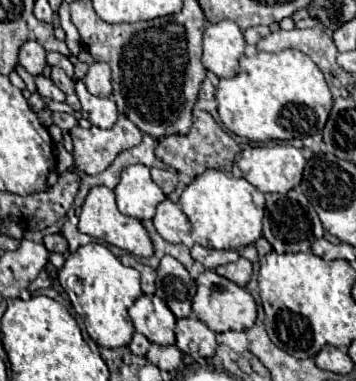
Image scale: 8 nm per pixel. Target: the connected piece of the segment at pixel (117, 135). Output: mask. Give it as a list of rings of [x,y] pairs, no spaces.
[[[120,114],[116,124],[108,130],[100,130],[98,126],[84,130],[76,126],[70,130],[70,136],[74,142],[72,156],[76,166],[92,176],[104,172],[122,150],[128,150],[142,140],[142,132],[136,130],[136,124],[126,114]]]

